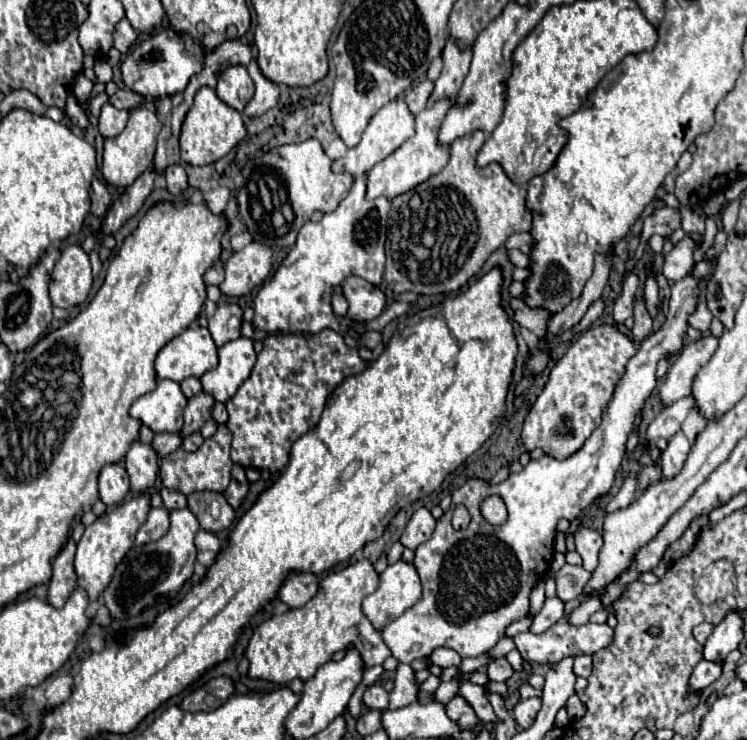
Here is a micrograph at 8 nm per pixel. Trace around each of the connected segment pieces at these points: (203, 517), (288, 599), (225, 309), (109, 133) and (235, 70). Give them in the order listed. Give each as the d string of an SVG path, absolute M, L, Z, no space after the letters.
M214 491L192 493L188 499L188 507L198 517L200 527L210 533L220 533L228 529L234 521L234 509L226 503L222 493Z
M290 571L278 589L278 599L288 607L302 607L318 591L318 579L314 573Z
M220 303L216 313L208 319L208 331L212 333L212 339L218 347L232 339L238 339L240 325L242 325L242 307L236 303Z
M106 103L102 107L102 113L100 113L100 123L98 123L98 129L104 137L114 137L118 135L124 127L126 127L126 121L130 117L130 111L124 111L124 109L116 109L112 107L110 103Z
M232 65L226 71L222 71L222 75L218 77L216 93L226 105L230 105L242 113L246 103L254 95L254 83L252 83L246 67Z

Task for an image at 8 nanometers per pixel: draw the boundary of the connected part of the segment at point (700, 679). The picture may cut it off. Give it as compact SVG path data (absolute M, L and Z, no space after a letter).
M702 659L690 677L690 691L702 691L712 681L716 681L722 675L722 663L720 661L706 661Z

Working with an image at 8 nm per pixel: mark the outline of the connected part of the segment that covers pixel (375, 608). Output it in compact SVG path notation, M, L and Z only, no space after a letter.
M404 559L388 565L380 573L380 587L368 595L362 603L364 615L376 629L398 619L408 607L412 607L422 595L420 577L412 563Z

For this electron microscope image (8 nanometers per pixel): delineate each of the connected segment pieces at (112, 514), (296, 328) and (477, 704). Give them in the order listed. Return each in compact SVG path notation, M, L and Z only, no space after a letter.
M140 493L140 495L134 495L130 501L124 501L116 507L108 509L90 527L86 527L86 531L78 543L74 567L76 567L76 575L78 575L78 585L88 591L90 601L98 599L100 593L108 587L116 565L130 551L134 537L136 537L136 531L144 525L148 511L150 511L150 495Z
M368 175L354 179L348 197L338 205L336 211L326 213L320 223L308 221L296 239L296 245L288 257L280 263L274 277L264 283L254 299L254 327L266 333L320 333L322 329L334 329L344 333L348 329L358 335L366 329L382 329L395 318L412 307L410 303L392 303L374 323L366 327L354 327L346 323L346 317L336 317L332 313L332 287L340 285L348 275L364 277L370 283L380 283L384 273L384 243L386 243L386 221L390 211L390 199L378 197L374 201L366 199Z
M466 681L466 683L462 683L460 687L458 687L458 693L456 693L458 697L462 697L474 711L476 711L476 715L478 715L478 719L482 721L482 723L498 723L498 717L494 715L494 711L492 711L492 707L490 707L490 701L486 699L486 695L484 695L484 689L480 687L480 685L474 685L474 683L470 683L470 681Z

